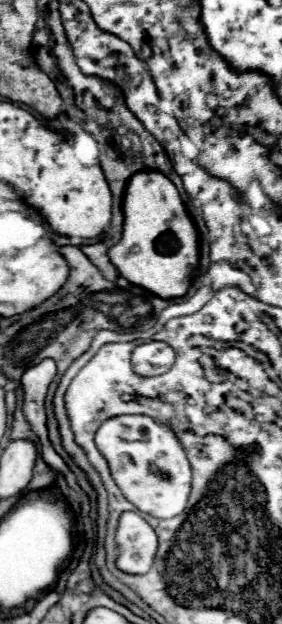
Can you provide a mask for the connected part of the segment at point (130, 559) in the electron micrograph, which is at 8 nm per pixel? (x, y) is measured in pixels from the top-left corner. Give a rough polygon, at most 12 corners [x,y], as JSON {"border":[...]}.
{"border":[[142,515],[118,519],[116,567],[144,575],[158,539]]}

